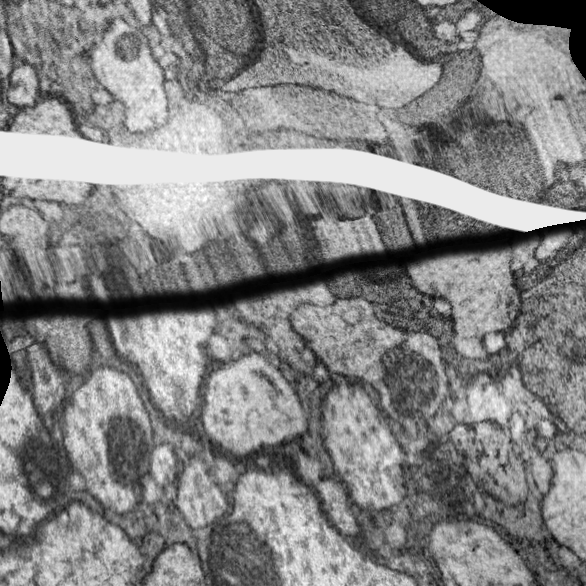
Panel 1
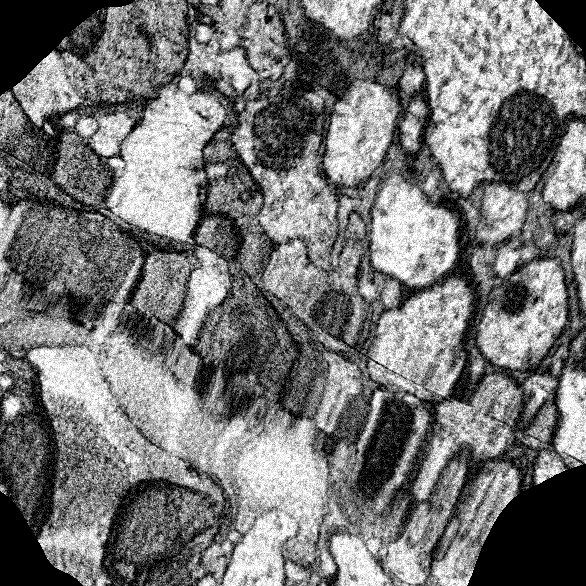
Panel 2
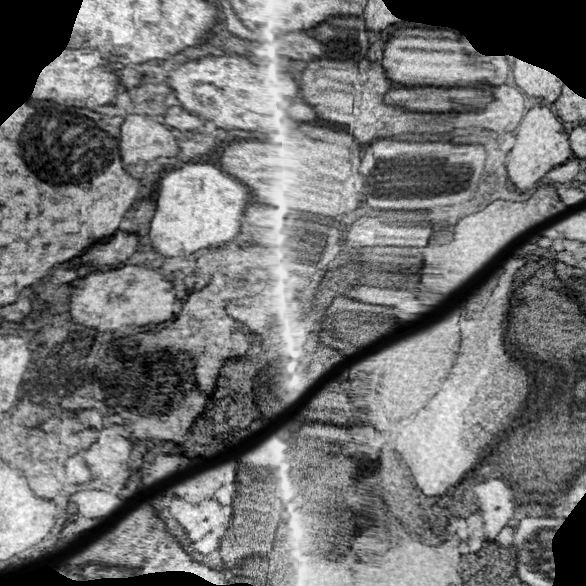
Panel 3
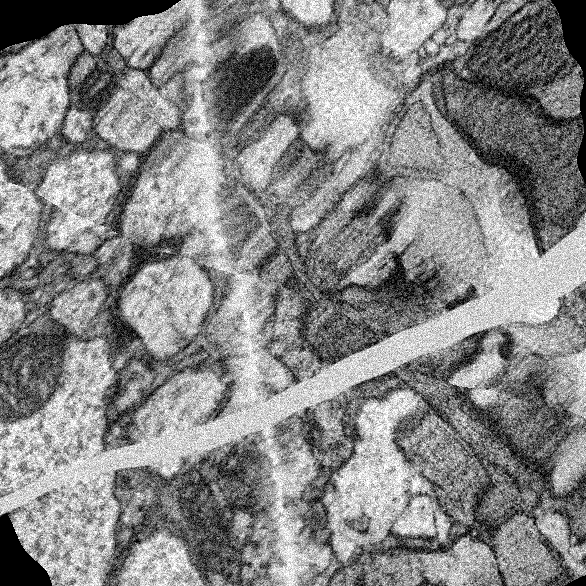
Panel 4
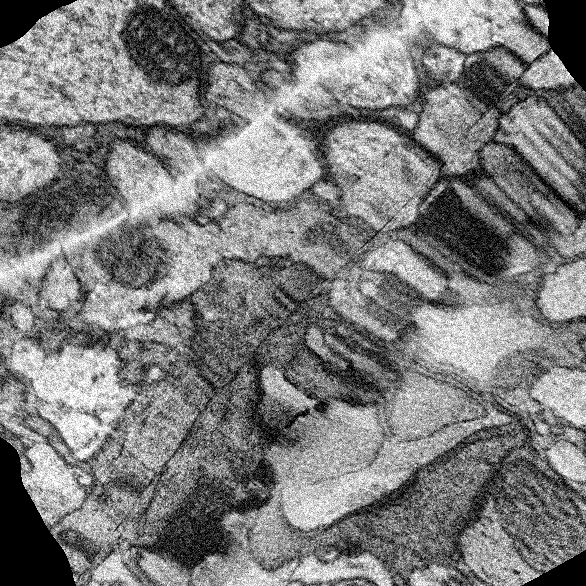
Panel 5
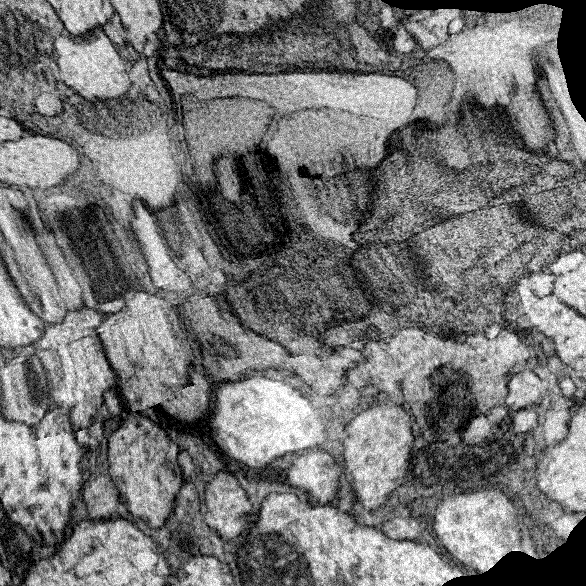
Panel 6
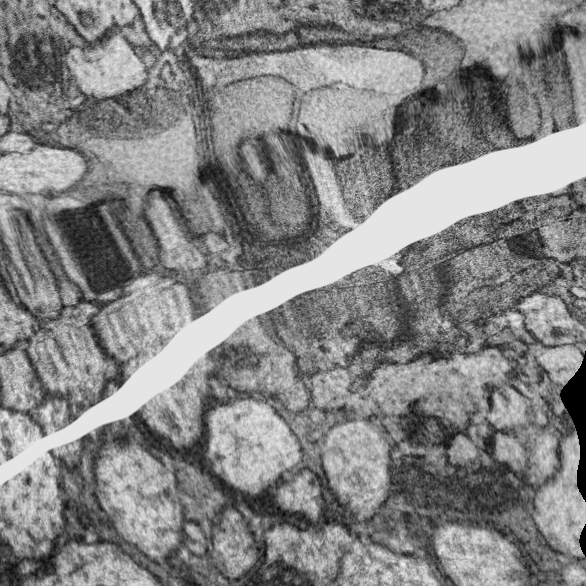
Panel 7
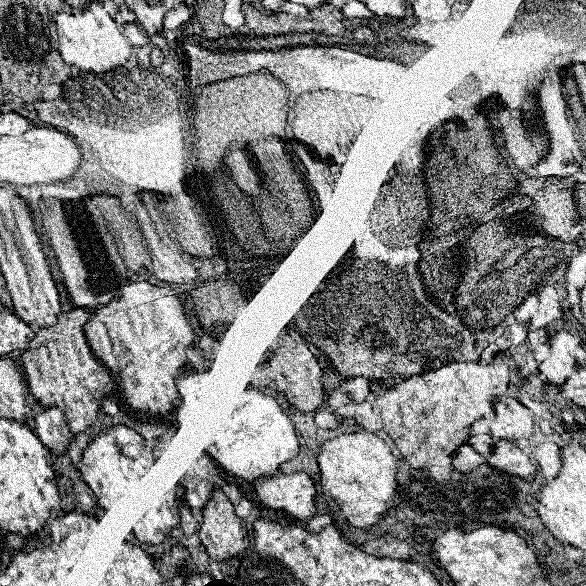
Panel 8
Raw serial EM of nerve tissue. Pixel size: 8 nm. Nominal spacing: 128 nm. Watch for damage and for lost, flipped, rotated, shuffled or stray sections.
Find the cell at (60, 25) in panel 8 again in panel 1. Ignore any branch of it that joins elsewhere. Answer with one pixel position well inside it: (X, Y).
(122, 63)

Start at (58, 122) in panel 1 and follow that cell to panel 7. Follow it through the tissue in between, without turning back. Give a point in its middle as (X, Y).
(46, 171)

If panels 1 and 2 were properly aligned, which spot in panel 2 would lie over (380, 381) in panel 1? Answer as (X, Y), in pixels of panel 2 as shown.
(304, 156)

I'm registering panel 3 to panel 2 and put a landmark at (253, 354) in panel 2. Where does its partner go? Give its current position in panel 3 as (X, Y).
(372, 312)

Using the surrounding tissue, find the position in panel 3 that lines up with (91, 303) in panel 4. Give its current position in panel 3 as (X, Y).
(151, 148)

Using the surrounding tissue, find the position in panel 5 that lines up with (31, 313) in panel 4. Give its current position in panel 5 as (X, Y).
(224, 50)

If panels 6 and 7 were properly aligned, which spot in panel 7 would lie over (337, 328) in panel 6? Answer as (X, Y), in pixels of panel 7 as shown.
(345, 336)

